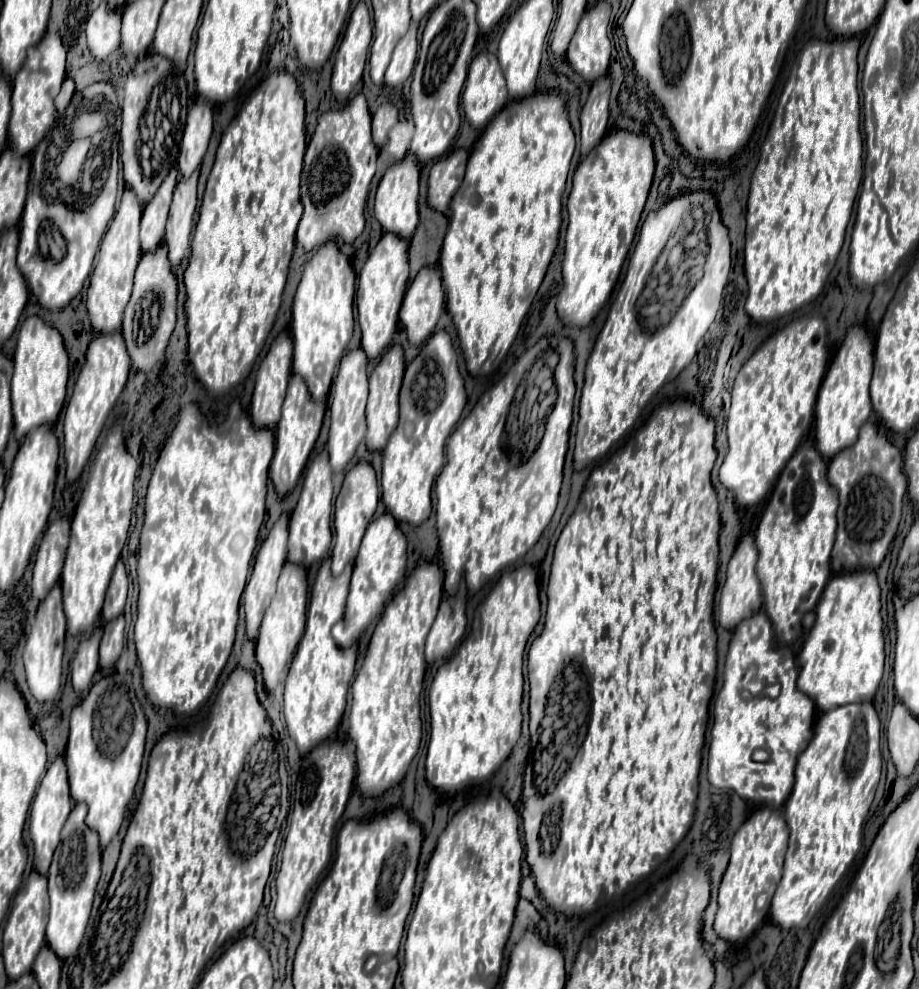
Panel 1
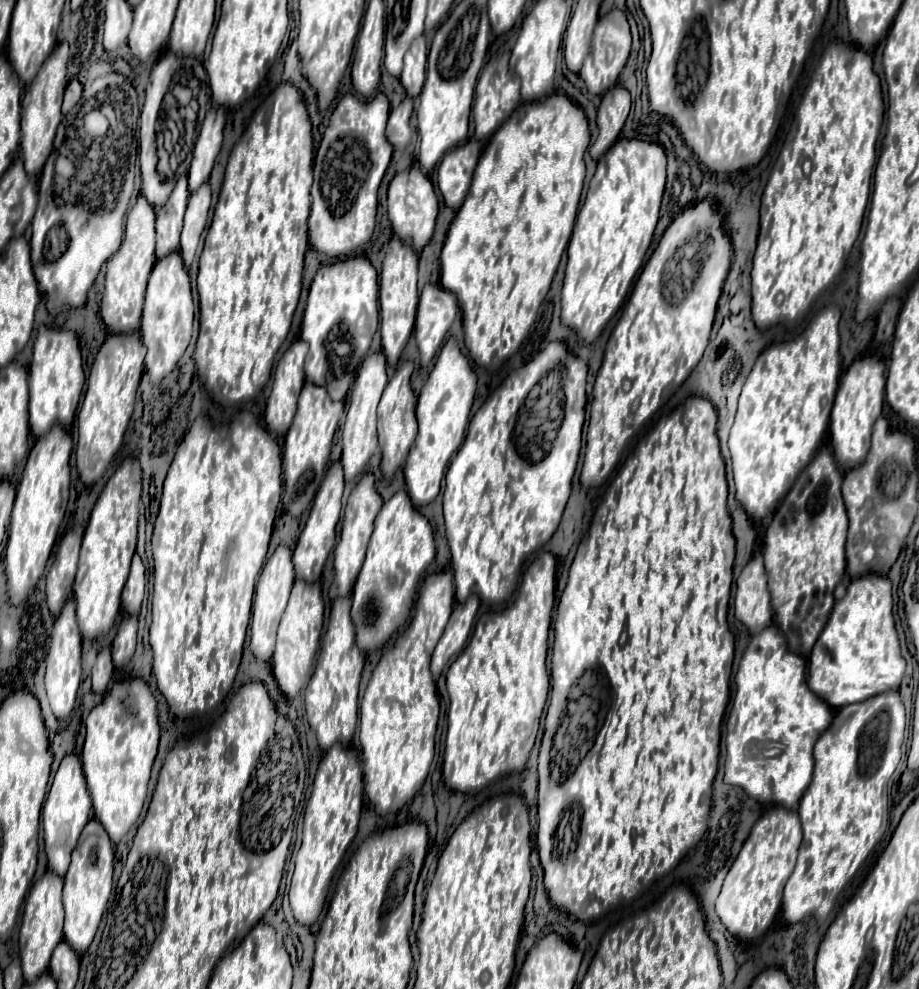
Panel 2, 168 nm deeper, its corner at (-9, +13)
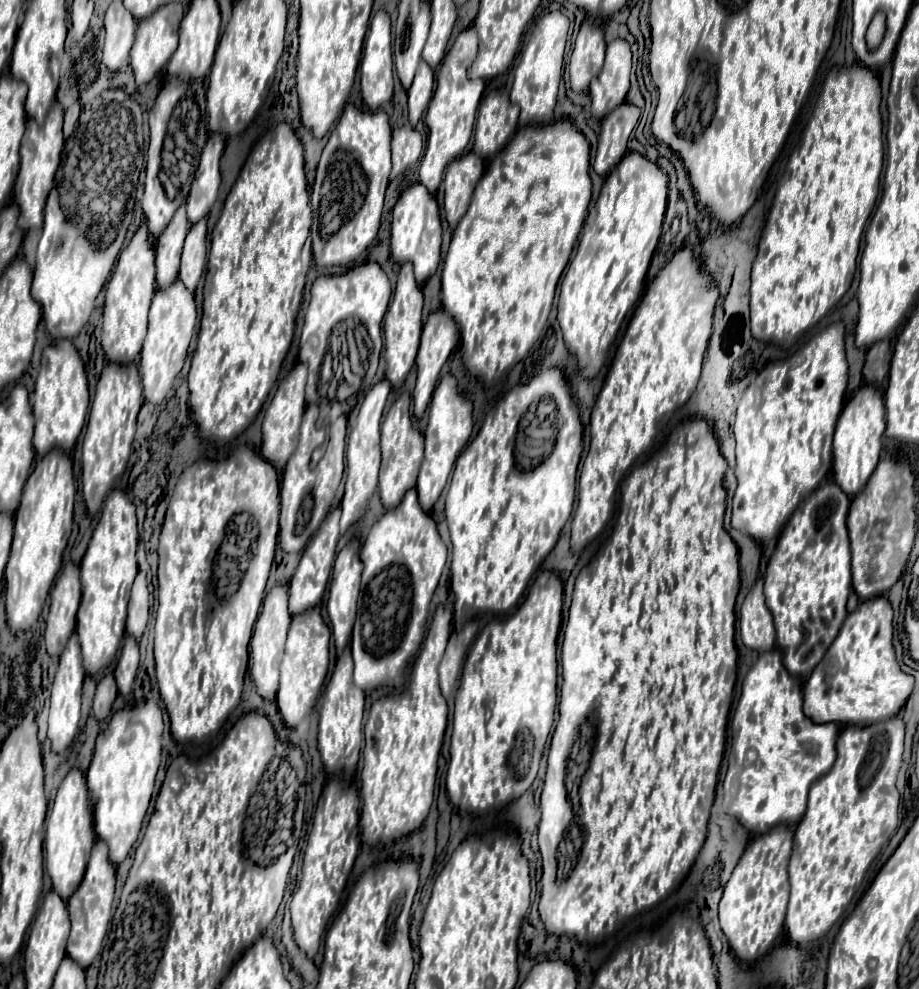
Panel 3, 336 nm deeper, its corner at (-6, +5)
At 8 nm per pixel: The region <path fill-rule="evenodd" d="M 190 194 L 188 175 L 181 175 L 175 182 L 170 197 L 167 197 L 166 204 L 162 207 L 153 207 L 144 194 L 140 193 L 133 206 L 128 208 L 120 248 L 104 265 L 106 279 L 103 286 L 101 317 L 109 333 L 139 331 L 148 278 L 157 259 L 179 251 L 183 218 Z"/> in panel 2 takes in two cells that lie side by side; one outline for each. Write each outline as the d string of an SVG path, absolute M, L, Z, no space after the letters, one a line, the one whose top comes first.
M188 175L179 176L166 204L156 208L155 213L155 256L163 258L179 251L183 218L186 213L189 191Z
M138 194L136 202L128 208L125 216L125 229L120 248L107 260L103 286L101 317L109 333L129 333L139 331L145 291L148 278L157 258L155 256L155 213L156 208Z

